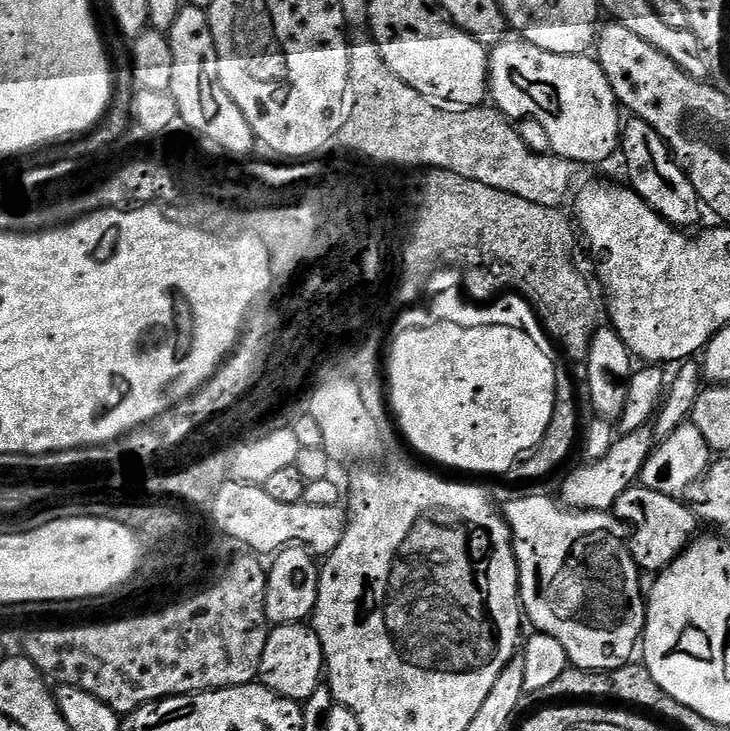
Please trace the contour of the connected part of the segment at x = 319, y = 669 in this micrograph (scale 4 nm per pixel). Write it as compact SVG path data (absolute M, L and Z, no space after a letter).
M307 623L278 624L268 633L266 650L260 659L259 683L265 688L297 702L303 702L314 694L325 675L324 651L318 634Z

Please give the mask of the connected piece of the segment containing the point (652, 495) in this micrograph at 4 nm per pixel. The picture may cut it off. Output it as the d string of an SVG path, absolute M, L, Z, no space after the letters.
M643 486L627 488L616 502L614 515L625 529L632 528L632 557L636 567L645 573L663 572L669 564L678 559L698 532L698 517L683 499L667 496Z

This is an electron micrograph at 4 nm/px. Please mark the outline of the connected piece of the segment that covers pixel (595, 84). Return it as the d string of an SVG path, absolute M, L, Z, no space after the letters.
M505 38L491 49L488 58L488 91L490 100L503 116L513 122L532 119L544 131L548 144L555 155L570 160L577 166L600 164L617 155L622 144L621 105L602 70L599 60L591 55L550 53L539 49L528 40Z

